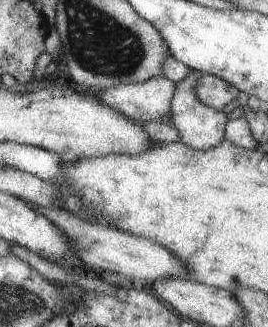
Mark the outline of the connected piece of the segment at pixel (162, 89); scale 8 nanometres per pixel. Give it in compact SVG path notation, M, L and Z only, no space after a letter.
M153 77L133 84L120 84L102 91L92 92L105 106L119 111L123 116L135 121L172 120L170 100L175 83L163 78Z

